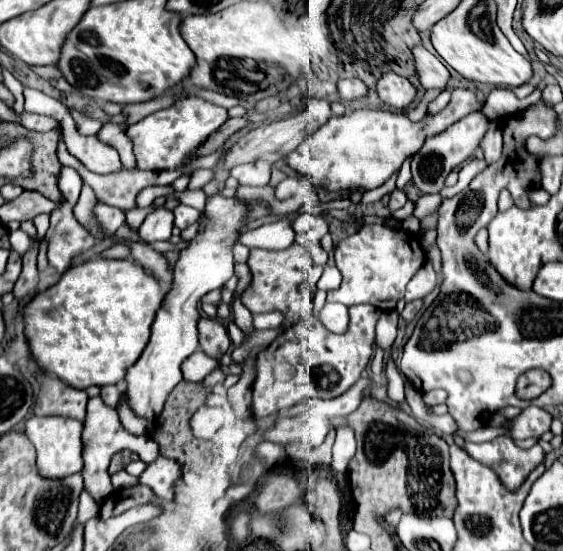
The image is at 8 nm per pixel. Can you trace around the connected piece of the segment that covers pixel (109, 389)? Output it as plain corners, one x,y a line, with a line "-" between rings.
105,385
103,389
101,389
101,399
109,405
109,407
117,407
117,403
119,403
119,397
121,397
121,391
117,389
117,385

